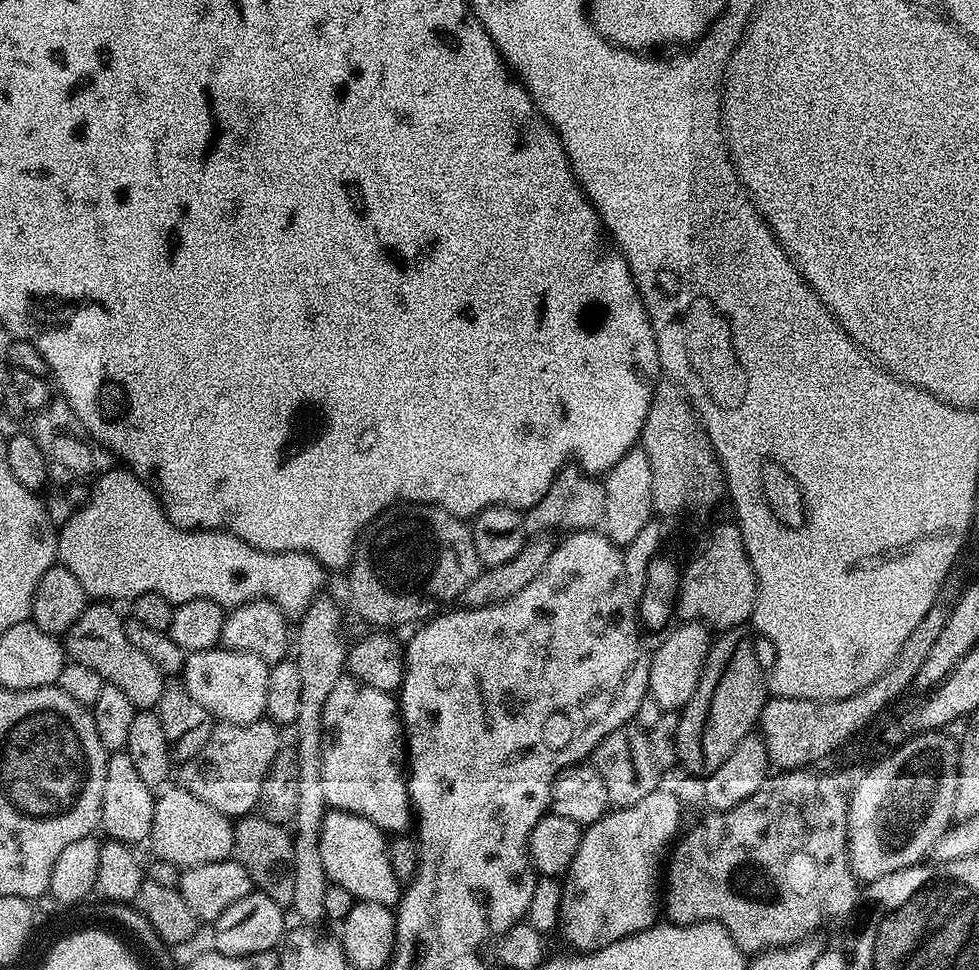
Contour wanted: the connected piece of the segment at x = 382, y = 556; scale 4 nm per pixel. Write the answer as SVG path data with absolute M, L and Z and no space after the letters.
M409 504L407 506L396 506L391 510L380 513L367 528L364 529L352 554L352 562L346 569L348 575L348 596L352 599L352 608L365 620L380 630L396 630L399 624L412 624L427 621L429 618L437 615L452 599L463 597L466 586L474 582L474 578L482 571L482 565L478 554L474 550L474 538L472 537L471 527L461 517L450 514L446 510L436 508L432 504Z

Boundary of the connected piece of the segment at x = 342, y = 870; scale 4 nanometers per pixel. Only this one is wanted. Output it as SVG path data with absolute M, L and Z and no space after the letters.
M329 810L322 822L320 849L322 866L326 866L326 874L331 883L342 886L342 890L350 890L357 901L399 905L402 885L398 878L394 878L394 870L390 870L388 840L385 833L366 818L354 813Z

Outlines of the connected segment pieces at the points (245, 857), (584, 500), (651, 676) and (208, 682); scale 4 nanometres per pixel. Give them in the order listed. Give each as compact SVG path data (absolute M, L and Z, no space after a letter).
M259 814L241 816L234 824L234 858L246 866L252 887L257 892L274 898L282 906L291 905L294 898L294 846L293 833L285 825L270 822Z
M565 466L554 478L550 490L533 508L523 513L524 531L529 537L541 534L571 534L592 530L603 521L606 494L603 483L595 475L583 472L578 466Z
M680 622L677 625L663 637L665 640L657 646L656 653L651 653L648 666L648 696L668 714L675 713L690 702L710 647L710 632L705 625L699 622Z
M207 648L201 652L189 652L184 658L182 687L200 703L217 721L225 724L249 724L266 716L266 682L269 665L258 658L258 654L235 652L229 648Z

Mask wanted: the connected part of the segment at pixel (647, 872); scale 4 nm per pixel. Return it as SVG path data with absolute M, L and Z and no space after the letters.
M659 788L634 806L609 811L601 820L583 829L578 854L574 854L574 862L570 862L563 877L560 893L558 933L572 947L569 949L577 953L596 952L657 923L656 912L658 916L662 908L662 869L681 831L680 811L682 805L675 793Z

